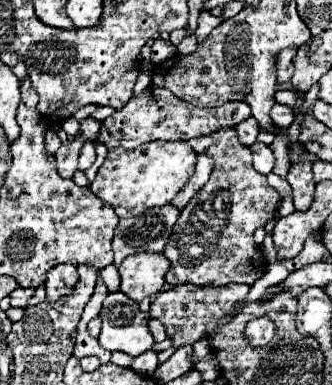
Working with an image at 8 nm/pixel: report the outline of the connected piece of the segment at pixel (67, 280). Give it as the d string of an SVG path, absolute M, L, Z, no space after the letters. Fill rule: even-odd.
M59 264L59 266L51 268L51 272L47 272L47 282L45 282L47 300L57 302L59 298L69 296L73 292L77 280L79 280L77 268L71 264Z

